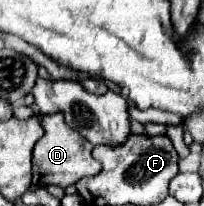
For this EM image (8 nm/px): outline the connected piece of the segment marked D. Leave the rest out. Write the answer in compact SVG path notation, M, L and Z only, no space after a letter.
M62 112L56 114L42 114L40 124L44 128L44 136L36 142L34 146L34 156L32 156L32 184L36 188L46 188L46 186L60 186L66 188L70 184L76 184L84 176L96 176L102 170L102 164L92 156L92 144L78 136L74 128L70 128L64 122Z

